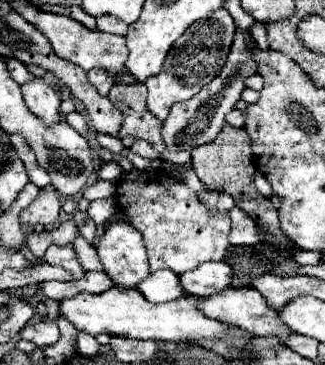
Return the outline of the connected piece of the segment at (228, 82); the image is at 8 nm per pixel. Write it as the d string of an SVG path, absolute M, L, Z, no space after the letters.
M237 27L227 63L223 65L221 73L209 85L205 85L195 97L175 103L171 107L171 113L163 125L163 141L167 145L167 151L189 151L195 145L213 141L219 135L219 131L225 125L225 115L235 109L237 101L241 101L241 93L247 89L245 81L257 73L257 61L253 59L253 49L247 49L247 45L249 45L249 31Z

